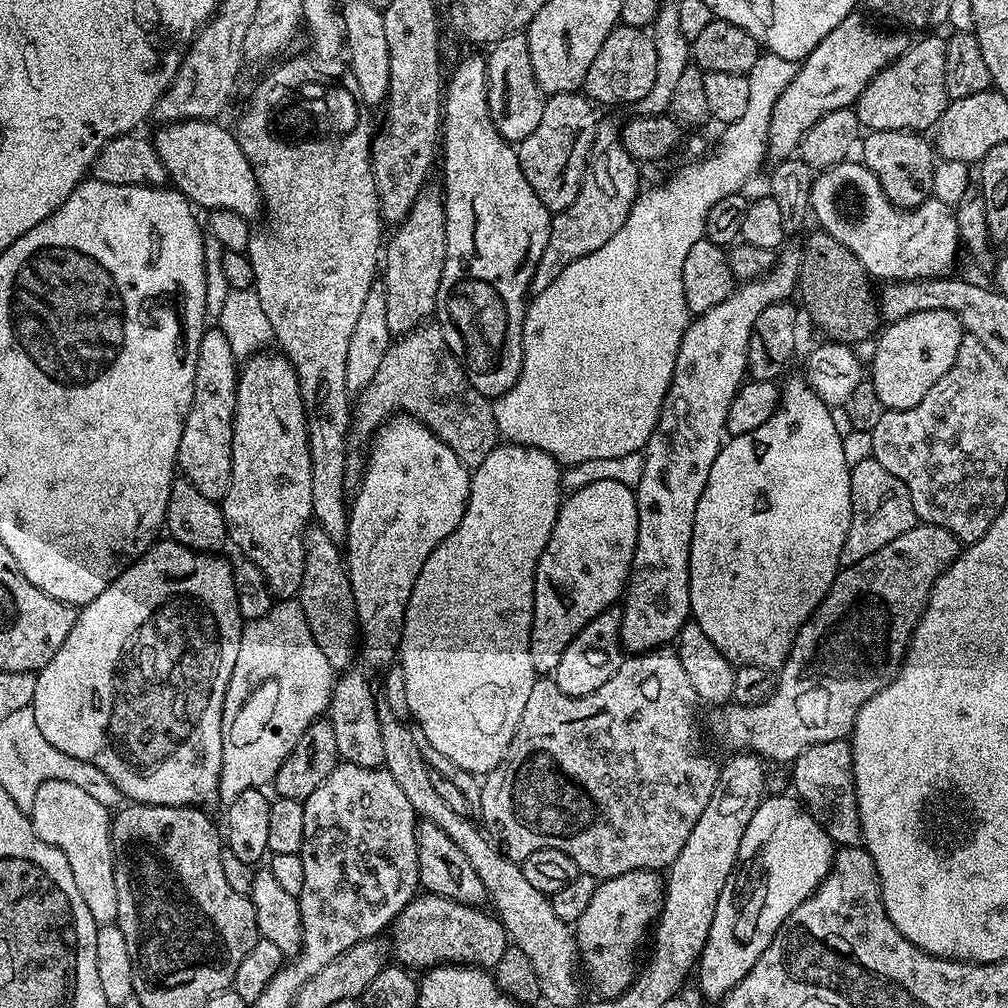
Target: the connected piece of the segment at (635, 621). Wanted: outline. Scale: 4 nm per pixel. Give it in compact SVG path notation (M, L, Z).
M781 251L775 257L772 268L769 272L757 278L741 283L739 286L733 287L731 294L724 302L718 306L714 306L710 310L699 313L689 323L687 330L682 334L682 342L678 346L678 358L674 362L674 374L672 381L668 387L668 393L664 399L664 405L660 411L658 422L654 426L654 430L650 434L648 443L644 445L642 451L644 453L644 469L642 470L642 478L636 483L636 505L638 506L638 538L636 539L636 549L634 550L634 558L632 559L632 573L628 576L628 587L622 597L622 626L620 627L620 643L623 651L628 654L639 654L641 652L650 652L657 648L662 648L671 645L679 636L684 625L689 623L692 607L690 606L690 590L688 589L688 559L690 558L690 546L692 545L692 531L694 530L694 514L698 506L698 498L702 498L702 490L706 486L706 478L710 478L710 466L714 466L714 458L718 458L720 449L726 440L726 414L730 410L730 402L734 402L734 394L739 390L740 385L745 383L746 373L748 371L748 343L750 342L750 334L755 320L758 319L758 314L762 314L762 310L766 310L766 306L770 306L779 300L788 300L789 297L797 291L798 281L800 279L800 252Z

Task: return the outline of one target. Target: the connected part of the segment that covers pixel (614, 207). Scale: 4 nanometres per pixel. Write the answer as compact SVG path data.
M601 119L596 125L596 137L592 151L588 153L588 166L584 170L584 181L580 184L578 198L570 202L566 210L555 213L552 217L546 250L542 250L542 258L538 258L532 275L533 293L546 290L546 286L550 286L550 282L554 282L554 278L558 278L558 274L570 266L570 262L586 254L594 254L598 246L606 246L606 242L610 242L610 238L622 230L632 204L642 191L640 168L638 161L624 149L620 140L620 128Z

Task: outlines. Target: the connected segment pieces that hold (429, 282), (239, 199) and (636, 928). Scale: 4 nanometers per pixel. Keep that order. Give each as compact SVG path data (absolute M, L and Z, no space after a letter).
M429 182L410 206L406 218L395 225L396 233L387 237L382 252L382 287L386 294L386 326L393 334L413 332L436 311L436 295L442 282L442 266L446 258L446 218L441 185Z
M179 120L155 129L156 153L168 171L168 180L197 209L232 211L245 218L261 215L260 187L256 185L250 162L246 162L246 154L242 154L235 135L216 123L220 122Z
M639 868L633 872L627 872L626 874L618 874L614 878L609 880L599 881L594 890L594 898L590 898L590 904L586 906L586 910L582 910L582 916L576 920L574 925L574 935L576 938L576 947L578 949L578 960L582 965L583 971L586 973L588 971L588 976L590 979L596 983L596 988L601 997L611 998L614 996L621 996L625 990L631 988L637 975L638 975L638 966L636 968L636 951L640 948L640 943L644 940L644 935L649 935L650 929L655 925L659 915L660 909L664 907L664 885L665 881L662 879L661 873L656 870L649 870L646 868Z

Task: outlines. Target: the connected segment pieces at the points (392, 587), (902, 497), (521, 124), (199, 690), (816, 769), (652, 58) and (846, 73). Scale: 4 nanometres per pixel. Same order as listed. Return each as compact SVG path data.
M393 414L375 429L366 452L364 481L354 494L348 510L348 536L342 545L346 553L348 581L356 607L358 640L362 647L358 652L360 668L349 667L344 676L332 685L332 699L328 702L327 719L334 726L336 754L343 763L354 766L378 768L383 765L382 740L377 724L378 696L372 693L368 675L372 668L384 670L397 659L400 631L404 629L404 615L410 602L410 594L426 558L462 522L468 505L470 472L464 463L424 423L415 416Z
M868 459L851 467L850 474L850 502L852 503L852 517L850 530L844 539L841 565L857 564L862 558L870 558L874 550L882 550L886 542L894 542L902 534L916 527L918 521L914 502L910 502L910 490L882 462Z
M523 31L506 34L506 38L498 38L498 42L487 49L486 98L494 130L504 140L525 140L527 136L534 134L538 122L542 122L546 96L534 78L534 70L530 66L528 38Z
M171 538L161 539L139 560L125 568L124 573L115 582L108 584L106 590L98 594L98 598L94 598L77 611L74 626L70 634L66 634L66 642L62 642L58 654L54 654L54 658L50 658L50 662L46 662L46 666L35 673L36 685L30 707L34 722L38 722L38 730L42 730L46 742L50 742L50 746L58 746L58 750L62 750L62 754L70 754L70 758L78 758L82 762L98 766L98 770L102 770L102 774L106 774L106 778L110 778L110 782L118 786L121 797L137 804L209 806L208 804L217 803L220 794L224 699L234 662L238 658L242 631L232 564L224 561L224 558L220 554L196 552Z
M847 739L834 742L818 742L792 761L792 784L795 795L804 809L826 830L833 845L855 848L864 839L860 815L858 814L858 800L854 790L854 770L852 769L852 745Z
M621 23L606 38L606 42L602 42L598 58L594 58L590 70L586 70L582 92L597 105L635 106L642 98L646 98L646 94L650 94L650 86L654 86L654 74L658 74L658 54L654 50L651 35L643 28L631 28Z
M853 10L822 38L822 42L818 42L818 46L814 46L814 50L810 50L806 59L799 61L790 86L786 86L782 98L774 102L768 131L768 156L773 161L791 157L799 149L804 132L810 130L822 114L853 107L869 82L907 50L909 37L904 37L907 35L903 31L895 31L879 32L859 16L859 11Z

